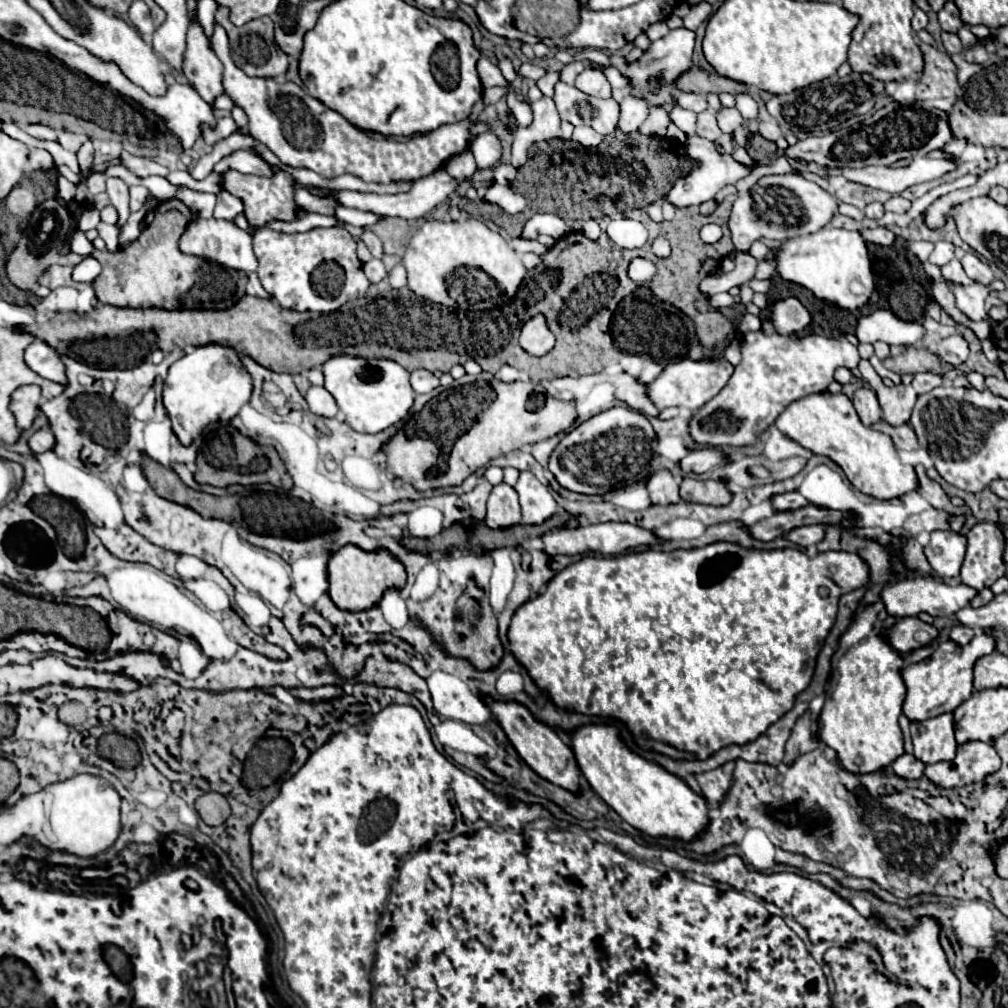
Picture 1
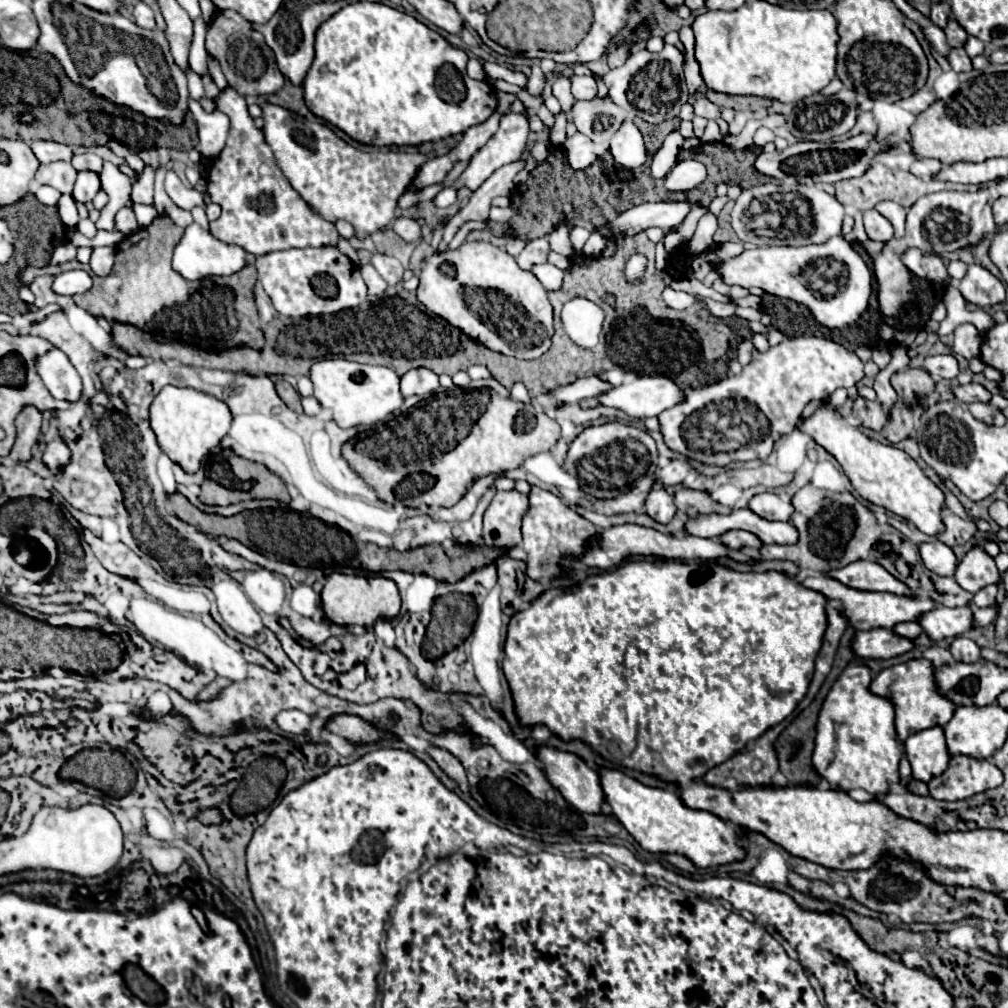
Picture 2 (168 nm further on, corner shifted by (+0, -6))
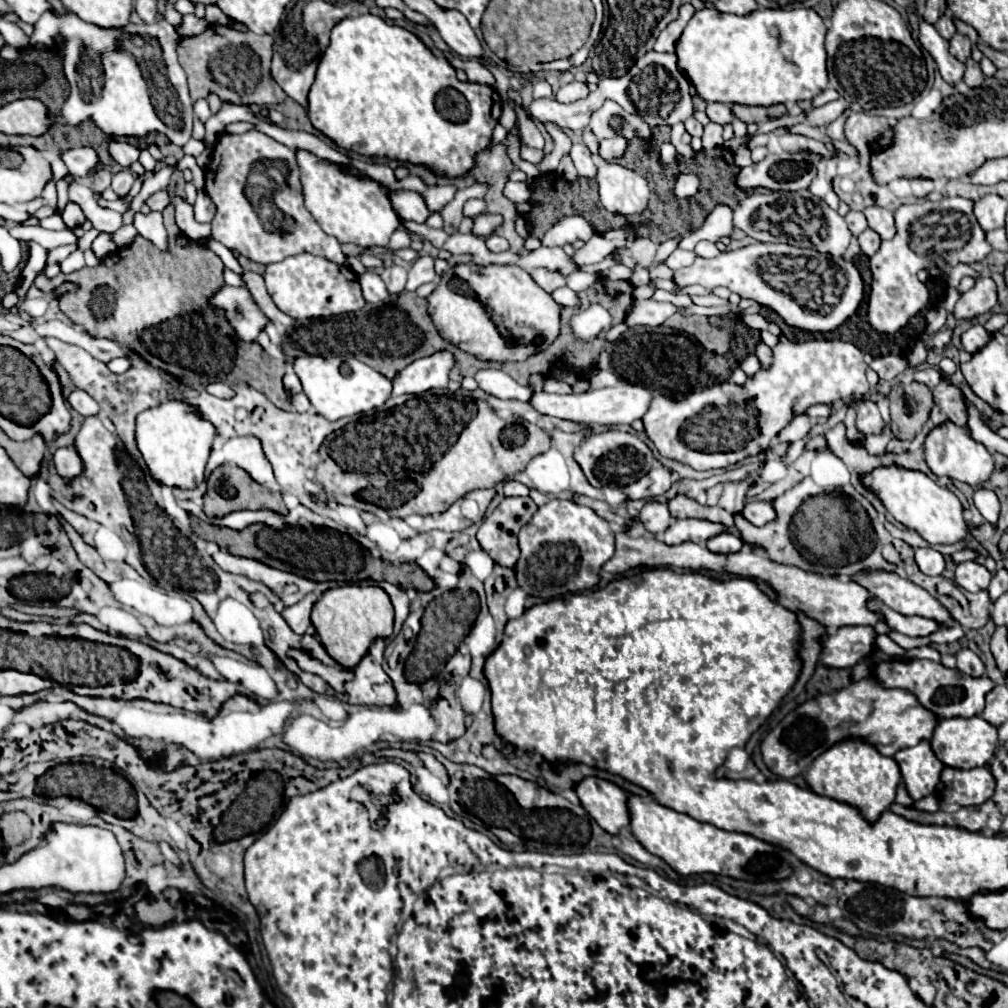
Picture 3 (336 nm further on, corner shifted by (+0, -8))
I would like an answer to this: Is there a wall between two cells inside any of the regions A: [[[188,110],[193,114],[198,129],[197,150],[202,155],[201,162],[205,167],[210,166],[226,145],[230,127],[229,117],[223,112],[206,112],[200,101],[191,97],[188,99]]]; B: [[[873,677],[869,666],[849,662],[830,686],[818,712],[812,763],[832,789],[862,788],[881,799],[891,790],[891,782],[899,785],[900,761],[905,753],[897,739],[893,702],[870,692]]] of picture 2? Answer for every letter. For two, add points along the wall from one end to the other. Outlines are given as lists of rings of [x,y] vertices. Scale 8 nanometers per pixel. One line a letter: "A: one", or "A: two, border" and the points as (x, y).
A: one
B: one

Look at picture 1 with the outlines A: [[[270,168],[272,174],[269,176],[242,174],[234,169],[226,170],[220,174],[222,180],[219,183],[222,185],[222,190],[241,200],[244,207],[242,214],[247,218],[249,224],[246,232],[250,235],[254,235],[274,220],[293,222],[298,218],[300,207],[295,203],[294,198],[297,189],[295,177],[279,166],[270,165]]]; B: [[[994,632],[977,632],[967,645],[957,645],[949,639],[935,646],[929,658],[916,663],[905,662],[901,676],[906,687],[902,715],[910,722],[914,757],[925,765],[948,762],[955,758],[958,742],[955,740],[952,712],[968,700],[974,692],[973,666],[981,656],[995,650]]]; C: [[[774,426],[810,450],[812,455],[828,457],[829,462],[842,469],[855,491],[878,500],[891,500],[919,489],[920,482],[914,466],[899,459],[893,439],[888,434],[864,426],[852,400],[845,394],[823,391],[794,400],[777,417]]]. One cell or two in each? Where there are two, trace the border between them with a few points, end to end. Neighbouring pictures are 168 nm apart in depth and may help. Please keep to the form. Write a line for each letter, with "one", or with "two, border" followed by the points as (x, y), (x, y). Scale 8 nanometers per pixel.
A: one
B: two, border (951, 713), (945, 712), (910, 723)
C: one

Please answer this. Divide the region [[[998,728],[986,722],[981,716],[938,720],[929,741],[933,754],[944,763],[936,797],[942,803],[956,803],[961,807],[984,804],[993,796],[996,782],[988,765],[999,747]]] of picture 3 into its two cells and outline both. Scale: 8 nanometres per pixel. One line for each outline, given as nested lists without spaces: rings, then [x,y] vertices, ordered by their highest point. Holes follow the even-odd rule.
[[[981,716],[938,720],[933,737],[929,741],[933,754],[940,762],[944,763],[944,767],[960,770],[988,767],[999,744],[998,728],[986,722]]]
[[[986,766],[970,770],[944,767],[935,795],[942,803],[977,806],[991,799],[995,786],[995,778]]]

